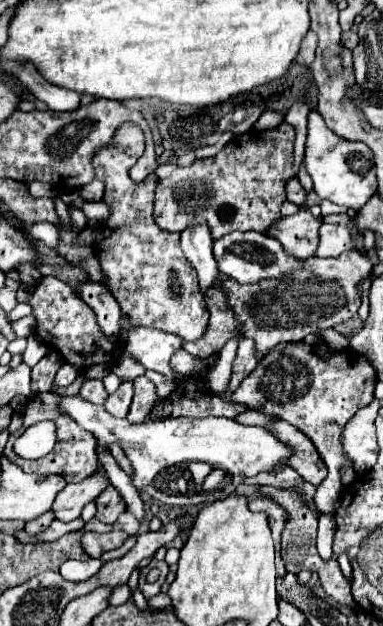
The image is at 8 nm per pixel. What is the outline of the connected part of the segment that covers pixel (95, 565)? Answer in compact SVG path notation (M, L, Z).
M89 558L89 560L67 560L63 566L61 566L61 576L65 580L71 580L71 582L81 582L81 580L87 580L91 576L95 576L99 572L99 568L103 566L103 562L97 558Z

